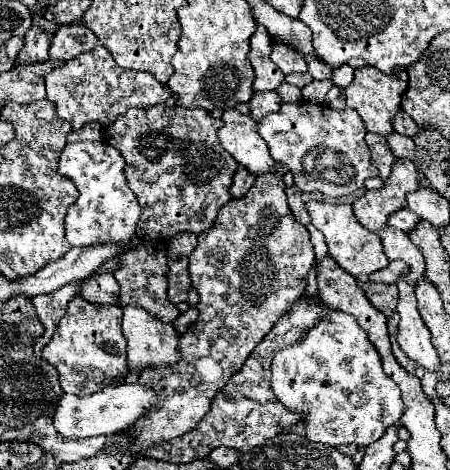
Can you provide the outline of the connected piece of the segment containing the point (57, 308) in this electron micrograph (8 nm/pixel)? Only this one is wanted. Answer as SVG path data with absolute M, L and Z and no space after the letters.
M69 282L65 284L63 288L51 292L51 294L41 294L41 296L35 296L31 298L35 310L37 310L37 316L41 320L41 324L45 326L45 334L37 340L35 344L35 350L37 350L37 356L41 356L41 348L51 340L53 332L55 332L55 326L57 322L61 320L61 316L65 314L67 310L67 304L69 300L77 296L77 290L75 290L75 282Z

